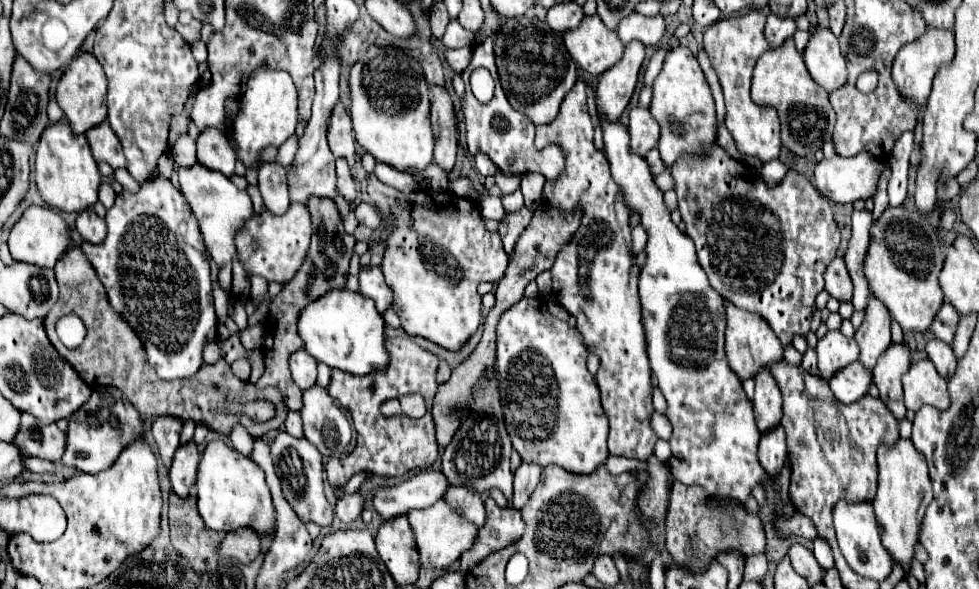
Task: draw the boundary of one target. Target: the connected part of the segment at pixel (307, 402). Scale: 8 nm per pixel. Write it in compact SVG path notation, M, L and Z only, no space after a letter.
M314 385L304 391L304 407L302 407L302 421L304 421L304 435L306 439L324 455L324 457L344 457L354 443L352 439L352 425L346 417L346 411L342 405L328 395L326 389Z

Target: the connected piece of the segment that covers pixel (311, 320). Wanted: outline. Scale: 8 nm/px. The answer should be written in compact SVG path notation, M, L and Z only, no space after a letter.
M348 289L330 291L330 295L324 295L318 303L310 303L298 319L298 333L304 339L304 349L316 361L352 375L370 375L382 371L390 363L384 331L386 323L376 311L374 301Z

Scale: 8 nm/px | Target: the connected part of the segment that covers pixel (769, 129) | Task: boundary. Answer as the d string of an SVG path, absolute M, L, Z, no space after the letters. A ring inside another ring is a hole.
M750 11L740 17L720 19L708 27L704 33L704 51L708 53L712 67L718 73L724 101L726 101L726 127L732 133L736 147L742 155L756 157L762 163L780 157L780 119L774 107L756 105L750 99L750 83L752 83L752 69L758 57L770 51L770 43L764 37L766 15L762 11Z

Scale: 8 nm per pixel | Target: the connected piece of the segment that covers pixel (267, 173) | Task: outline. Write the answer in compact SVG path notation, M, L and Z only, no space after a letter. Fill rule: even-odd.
M264 163L260 167L258 189L270 213L282 215L288 211L290 199L288 199L288 187L286 187L286 173L280 163Z

